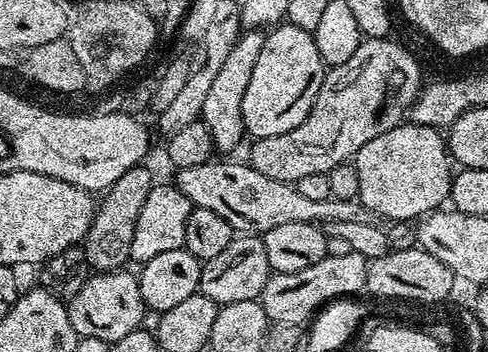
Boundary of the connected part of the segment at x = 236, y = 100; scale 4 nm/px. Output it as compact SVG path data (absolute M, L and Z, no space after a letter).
M249 29L242 32L241 38L233 44L223 67L215 74L211 88L207 91L207 100L203 103L200 120L204 121L207 131L211 131L214 150L229 155L233 148L240 143L241 137L246 136L243 123L243 94L251 84L251 74L255 71L255 63L259 60L259 51L263 51L266 34L261 29Z

